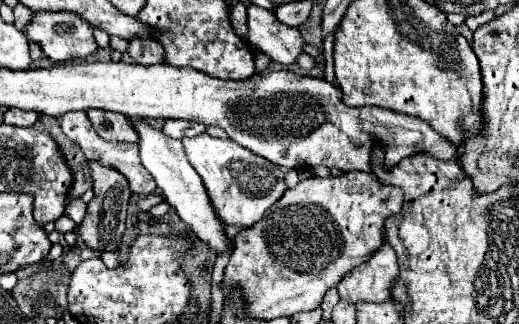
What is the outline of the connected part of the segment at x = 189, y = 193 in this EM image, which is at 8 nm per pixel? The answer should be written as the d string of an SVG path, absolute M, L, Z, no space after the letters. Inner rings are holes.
M135 119L135 121L131 121L131 125L135 127L135 131L139 135L139 157L141 157L141 163L153 175L157 187L163 189L165 201L179 213L179 217L189 225L189 229L199 239L207 241L211 245L211 249L215 249L217 253L223 253L229 247L229 239L225 235L223 223L219 221L219 217L215 217L215 211L211 209L211 201L207 201L207 191L203 189L201 177L195 173L195 169L191 167L191 163L185 157L181 141L167 137L159 129L153 129L143 119Z

